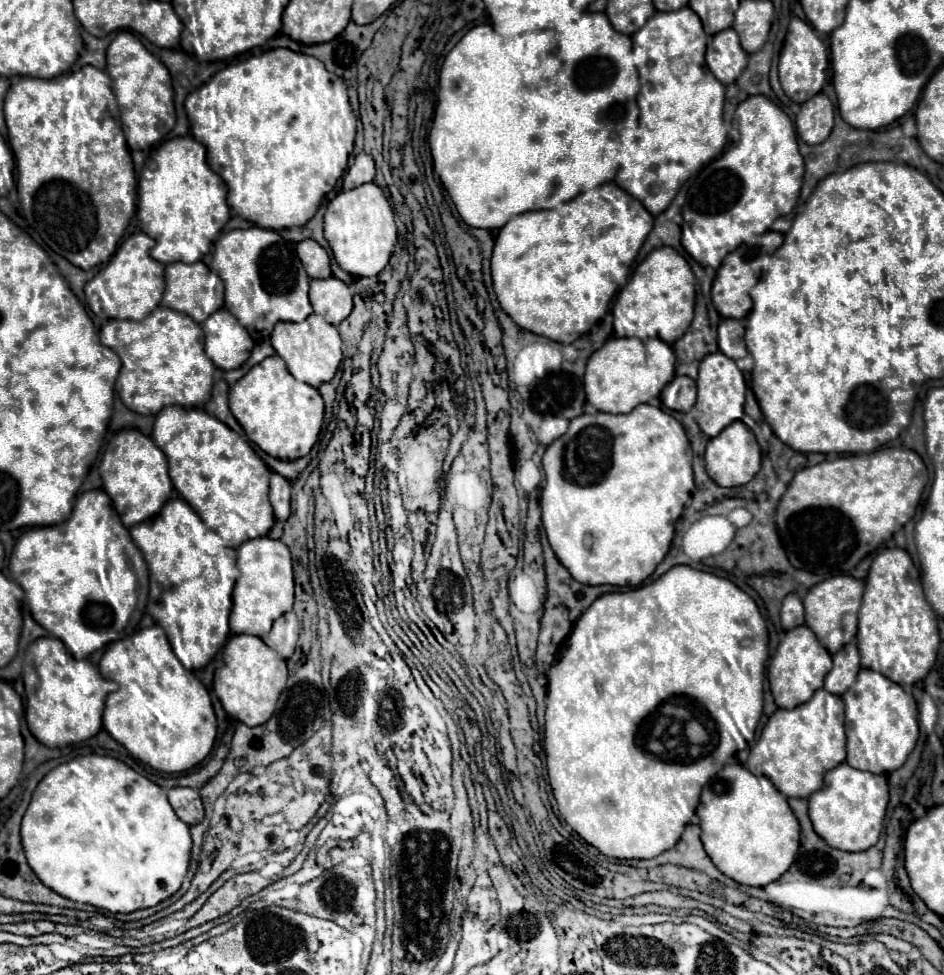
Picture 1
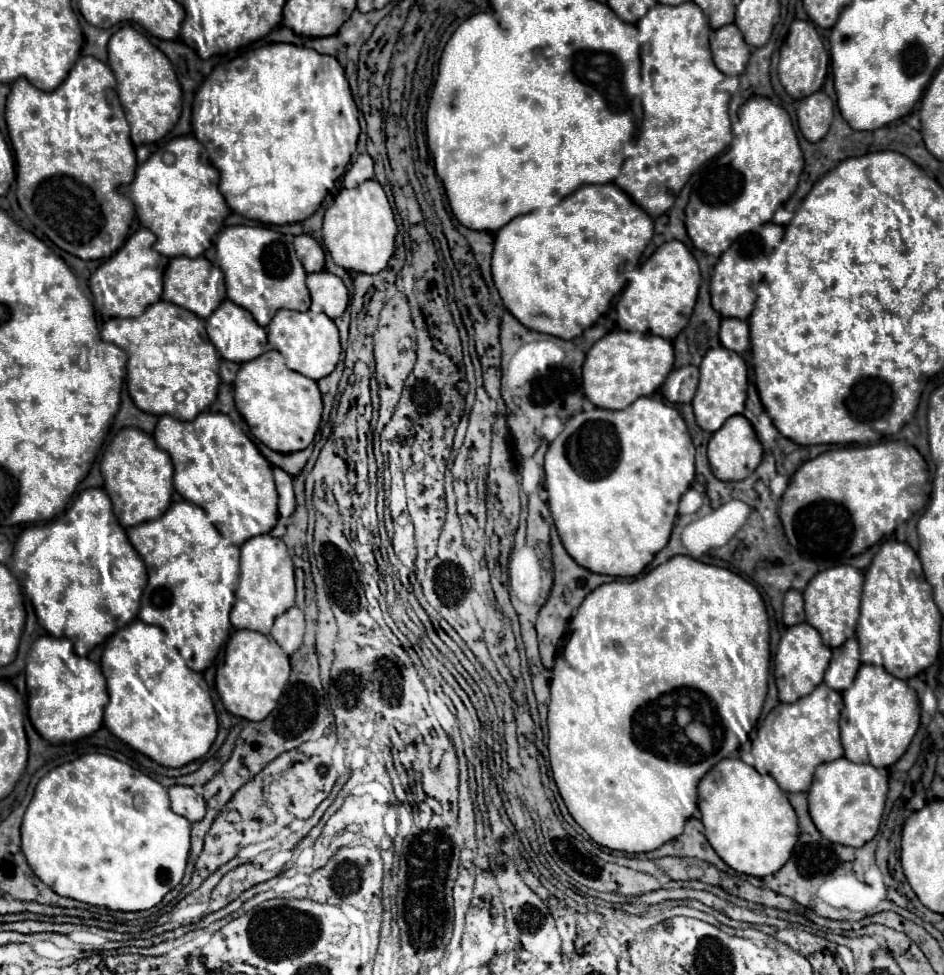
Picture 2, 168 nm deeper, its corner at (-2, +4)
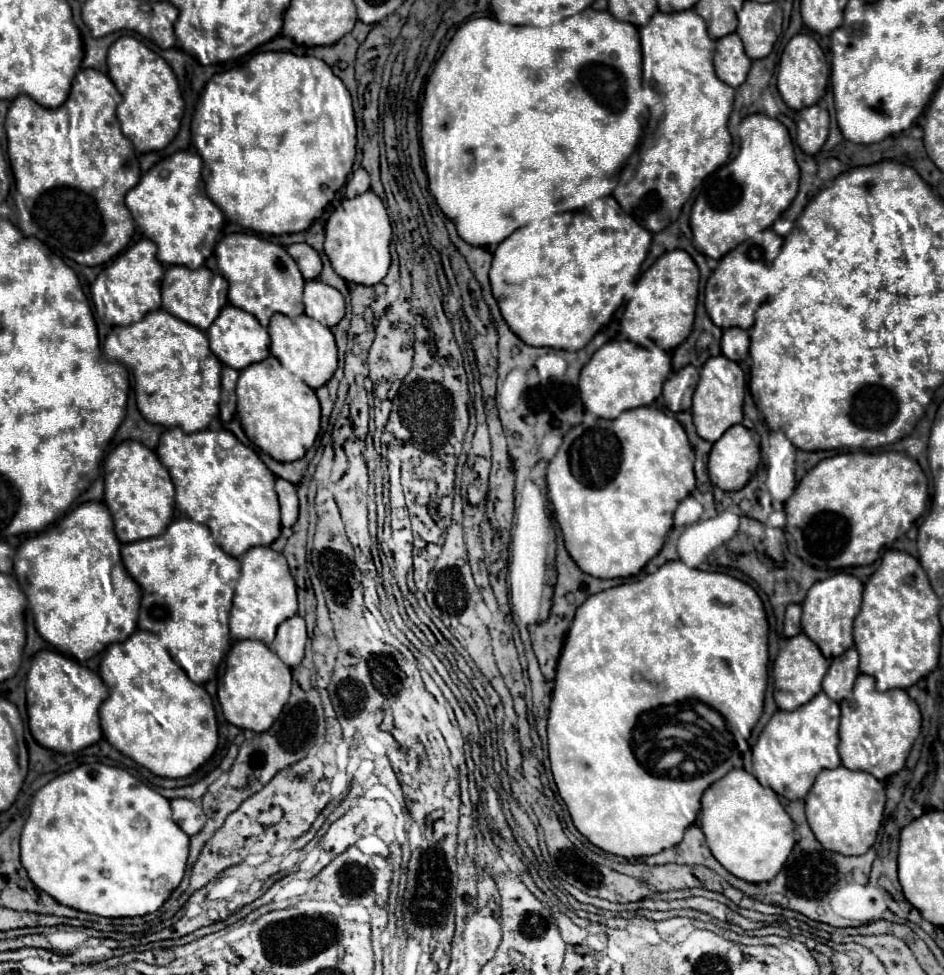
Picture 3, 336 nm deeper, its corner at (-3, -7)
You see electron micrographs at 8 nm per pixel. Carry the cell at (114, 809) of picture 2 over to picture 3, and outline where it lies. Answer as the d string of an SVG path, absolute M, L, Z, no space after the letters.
M103 763L81 765L41 787L21 831L21 863L29 879L55 901L101 917L155 913L179 887L189 855L189 835L173 821L169 801L129 775Z

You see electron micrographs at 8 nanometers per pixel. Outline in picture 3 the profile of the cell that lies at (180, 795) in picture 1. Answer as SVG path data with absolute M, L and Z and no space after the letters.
M173 799L171 809L173 809L175 823L187 835L195 835L195 833L199 833L203 829L205 813L203 813L201 805L197 805L195 801L191 801L191 799Z

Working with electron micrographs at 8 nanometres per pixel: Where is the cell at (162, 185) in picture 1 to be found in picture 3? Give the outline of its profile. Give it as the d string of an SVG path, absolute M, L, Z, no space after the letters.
M177 151L153 165L141 181L127 193L125 203L147 239L157 245L157 259L163 265L185 265L197 269L211 257L221 237L223 213L207 197L201 179L203 161L193 151Z

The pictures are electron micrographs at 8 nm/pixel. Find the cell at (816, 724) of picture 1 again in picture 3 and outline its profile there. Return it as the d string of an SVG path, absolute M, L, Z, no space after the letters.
M817 693L809 703L805 703L803 707L799 707L797 711L777 711L769 723L765 725L765 729L761 731L752 747L752 774L764 787L771 787L777 795L789 799L789 801L797 801L797 799L805 799L815 777L823 771L823 769L835 769L841 765L839 753L837 753L837 743L839 743L839 705L829 699L825 693Z

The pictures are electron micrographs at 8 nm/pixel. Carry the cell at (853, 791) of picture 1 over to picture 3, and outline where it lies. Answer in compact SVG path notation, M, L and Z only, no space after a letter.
M843 765L825 769L817 775L807 799L807 821L823 847L841 855L863 855L877 839L877 831L885 809L885 787L873 775L851 771Z

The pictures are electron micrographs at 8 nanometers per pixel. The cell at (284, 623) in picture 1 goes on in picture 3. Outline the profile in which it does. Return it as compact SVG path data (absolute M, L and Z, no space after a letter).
M295 615L279 625L279 631L271 649L279 655L283 663L287 663L289 667L295 667L303 659L305 643L307 643L305 621L299 615Z

